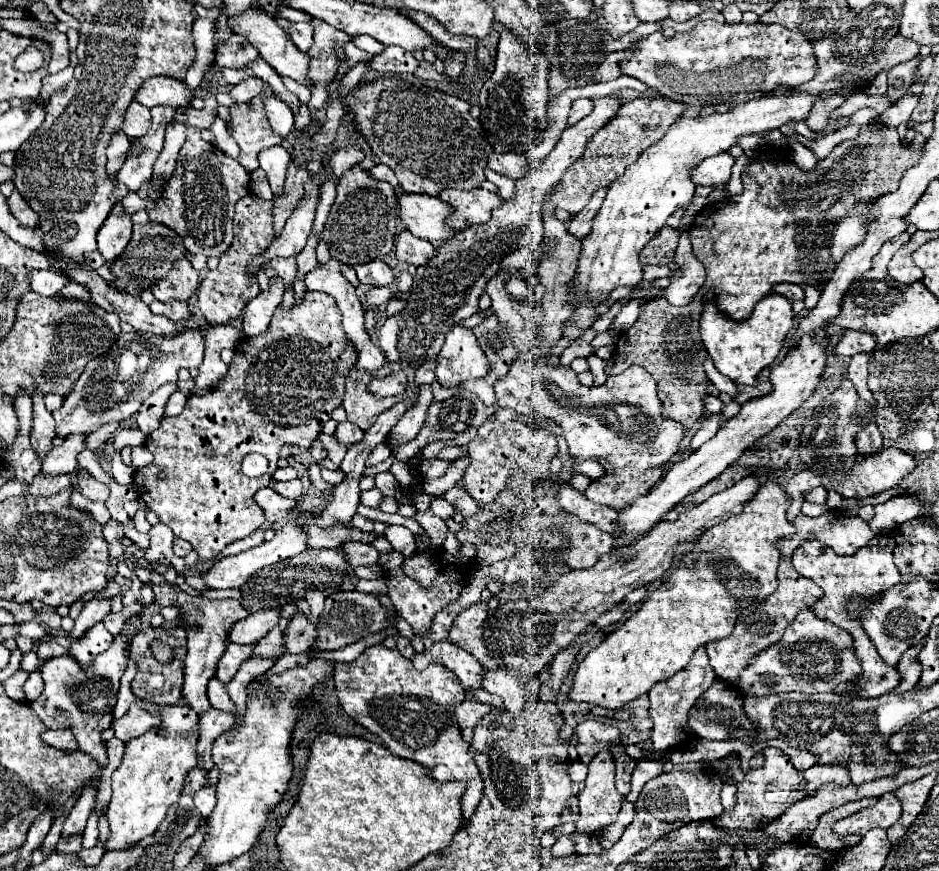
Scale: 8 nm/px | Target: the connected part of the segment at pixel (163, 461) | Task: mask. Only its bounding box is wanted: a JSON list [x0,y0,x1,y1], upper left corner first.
[134,291,358,563]

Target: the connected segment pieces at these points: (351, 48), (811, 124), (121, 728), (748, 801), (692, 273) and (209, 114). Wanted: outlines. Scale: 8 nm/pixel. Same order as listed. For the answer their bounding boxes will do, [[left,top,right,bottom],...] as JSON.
[[336,42,373,75],[805,95,844,132],[114,705,162,743],[716,747,806,831],[662,231,706,305],[186,93,218,129]]

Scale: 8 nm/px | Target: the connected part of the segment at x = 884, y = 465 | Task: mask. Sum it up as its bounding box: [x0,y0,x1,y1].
[828,449,916,499]

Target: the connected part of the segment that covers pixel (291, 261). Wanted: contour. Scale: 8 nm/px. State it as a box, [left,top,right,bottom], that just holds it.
[272,257,296,289]

